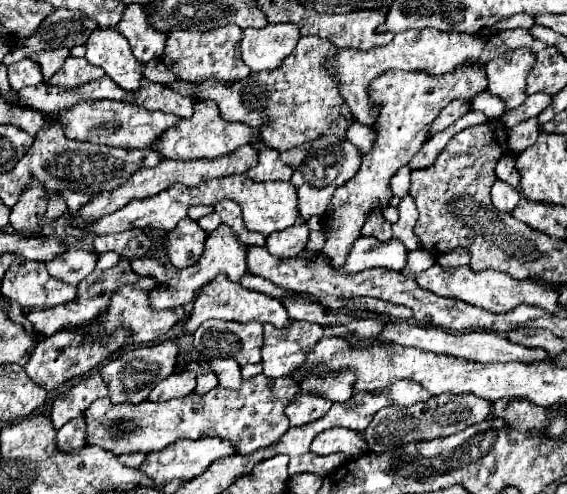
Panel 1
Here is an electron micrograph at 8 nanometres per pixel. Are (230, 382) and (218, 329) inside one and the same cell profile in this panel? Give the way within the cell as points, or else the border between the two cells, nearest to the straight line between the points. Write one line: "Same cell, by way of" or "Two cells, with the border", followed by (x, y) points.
Two cells, with the border (207, 359), (233, 358), (234, 360), (237, 360), (241, 368), (241, 375), (243, 380)

